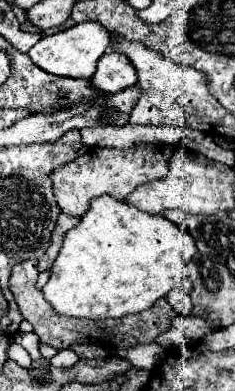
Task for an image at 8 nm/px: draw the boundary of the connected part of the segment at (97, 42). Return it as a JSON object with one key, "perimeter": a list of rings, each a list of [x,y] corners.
{"perimeter":[[[81,23],[73,25],[65,31],[59,31],[55,35],[45,35],[37,45],[29,49],[29,57],[33,59],[35,65],[45,69],[47,73],[61,75],[61,77],[77,77],[77,79],[87,79],[93,77],[95,73],[95,63],[97,59],[107,51],[111,43],[109,31],[101,23]]]}

